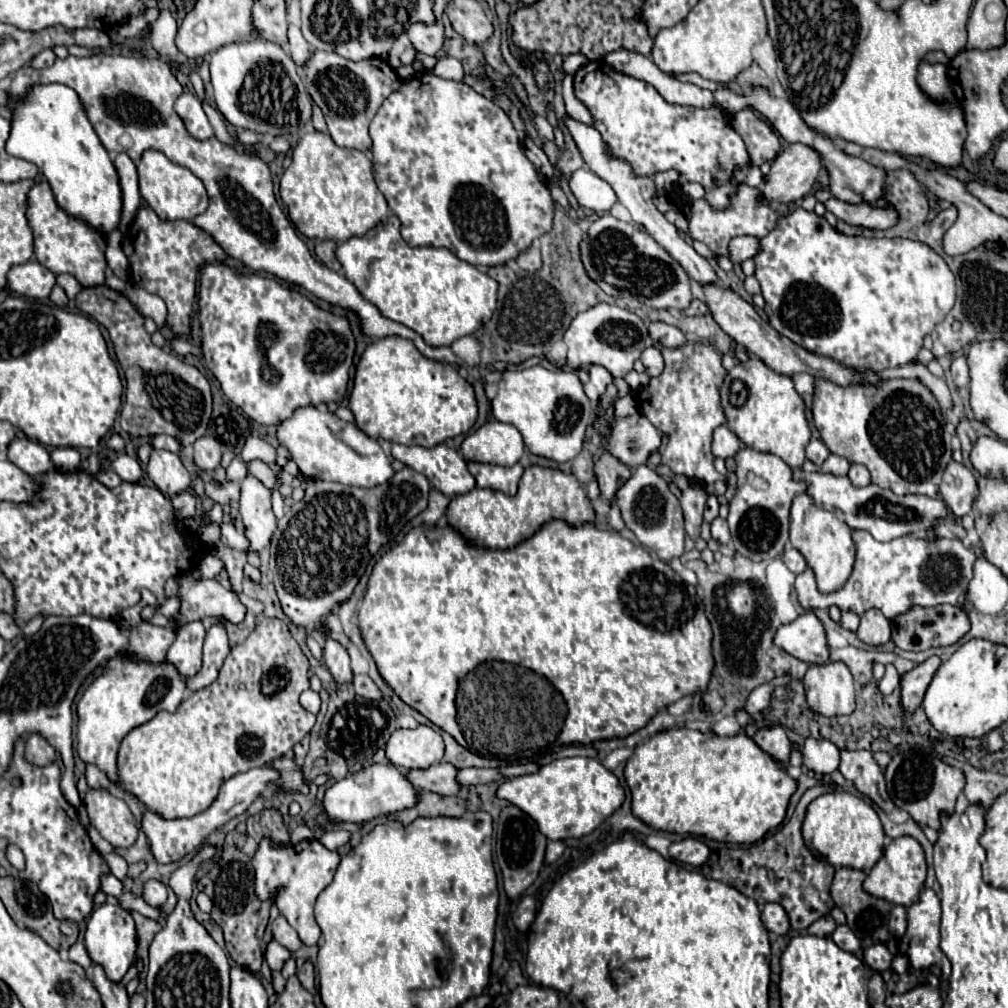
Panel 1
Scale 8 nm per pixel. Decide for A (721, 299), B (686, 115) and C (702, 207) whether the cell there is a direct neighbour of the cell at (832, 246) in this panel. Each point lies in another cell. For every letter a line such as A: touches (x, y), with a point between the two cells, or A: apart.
A: touches (809, 350)
B: apart
C: touches (771, 229)

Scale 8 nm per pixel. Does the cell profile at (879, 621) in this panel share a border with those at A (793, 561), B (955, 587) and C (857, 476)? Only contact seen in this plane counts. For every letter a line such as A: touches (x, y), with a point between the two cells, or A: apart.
A: apart
B: touches (879, 610)
C: apart

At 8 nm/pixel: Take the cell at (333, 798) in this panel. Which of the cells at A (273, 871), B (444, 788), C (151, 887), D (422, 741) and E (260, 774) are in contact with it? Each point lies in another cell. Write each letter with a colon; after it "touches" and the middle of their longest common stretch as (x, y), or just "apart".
A: apart
B: touches (409, 781)
C: apart
D: touches (397, 767)
E: apart

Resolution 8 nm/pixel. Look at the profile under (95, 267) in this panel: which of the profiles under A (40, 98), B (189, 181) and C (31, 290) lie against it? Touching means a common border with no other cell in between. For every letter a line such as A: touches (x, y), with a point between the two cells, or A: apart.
A: touches (68, 212)
B: apart
C: touches (44, 266)

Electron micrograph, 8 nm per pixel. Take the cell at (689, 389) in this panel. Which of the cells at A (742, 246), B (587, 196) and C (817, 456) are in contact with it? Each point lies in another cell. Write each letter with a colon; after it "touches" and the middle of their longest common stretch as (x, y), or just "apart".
A: apart
B: apart
C: apart

